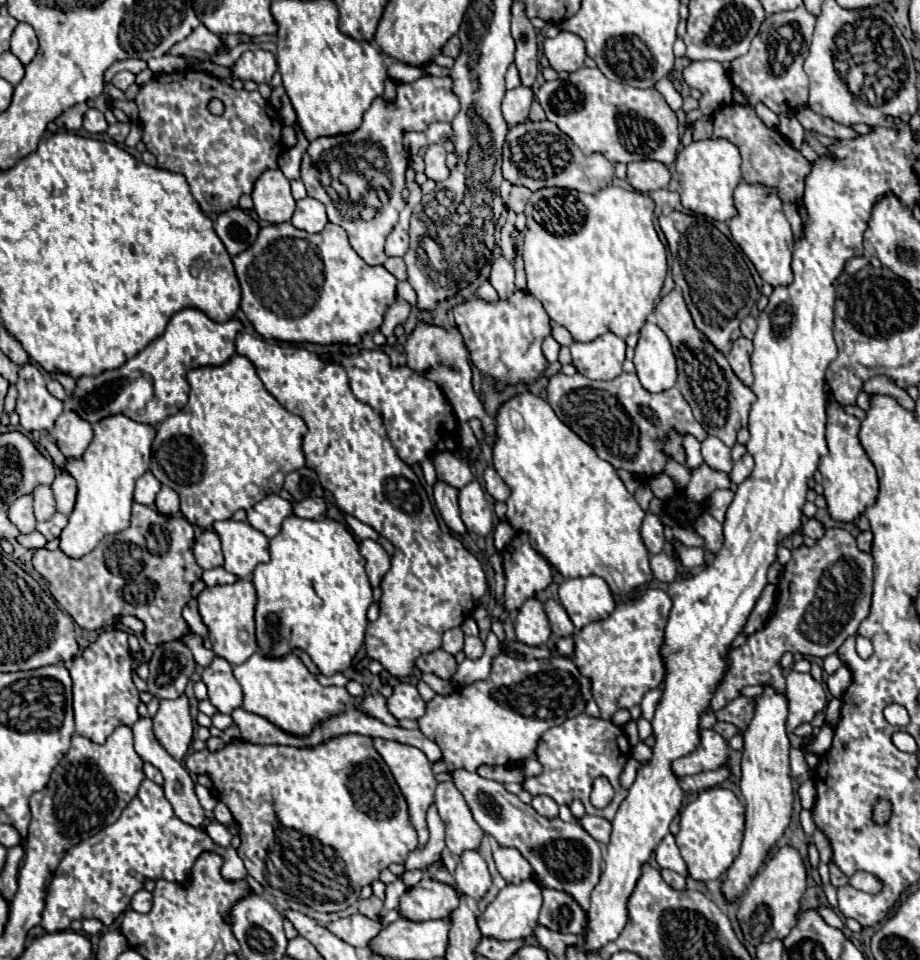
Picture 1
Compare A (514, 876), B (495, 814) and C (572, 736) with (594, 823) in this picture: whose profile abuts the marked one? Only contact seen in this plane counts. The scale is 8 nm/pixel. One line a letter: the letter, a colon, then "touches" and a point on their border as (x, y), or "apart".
A: apart
B: touches (588, 833)
C: touches (597, 815)

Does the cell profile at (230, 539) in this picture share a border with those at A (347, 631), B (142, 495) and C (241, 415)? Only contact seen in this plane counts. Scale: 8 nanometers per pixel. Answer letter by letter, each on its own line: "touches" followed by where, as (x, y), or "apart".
A: touches (263, 562)
B: apart
C: touches (220, 520)

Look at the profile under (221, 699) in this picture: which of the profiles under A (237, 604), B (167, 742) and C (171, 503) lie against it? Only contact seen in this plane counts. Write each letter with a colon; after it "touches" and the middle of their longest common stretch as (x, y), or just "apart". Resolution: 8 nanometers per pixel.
A: touches (225, 660)
B: apart
C: apart

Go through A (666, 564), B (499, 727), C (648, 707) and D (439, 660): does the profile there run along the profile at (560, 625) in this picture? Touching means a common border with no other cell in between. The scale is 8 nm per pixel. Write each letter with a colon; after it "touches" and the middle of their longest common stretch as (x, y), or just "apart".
A: apart
B: apart
C: apart
D: apart

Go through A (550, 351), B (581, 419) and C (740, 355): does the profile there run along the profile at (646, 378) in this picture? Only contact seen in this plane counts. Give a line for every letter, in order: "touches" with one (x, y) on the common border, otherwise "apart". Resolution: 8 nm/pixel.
A: apart
B: touches (649, 390)
C: apart

